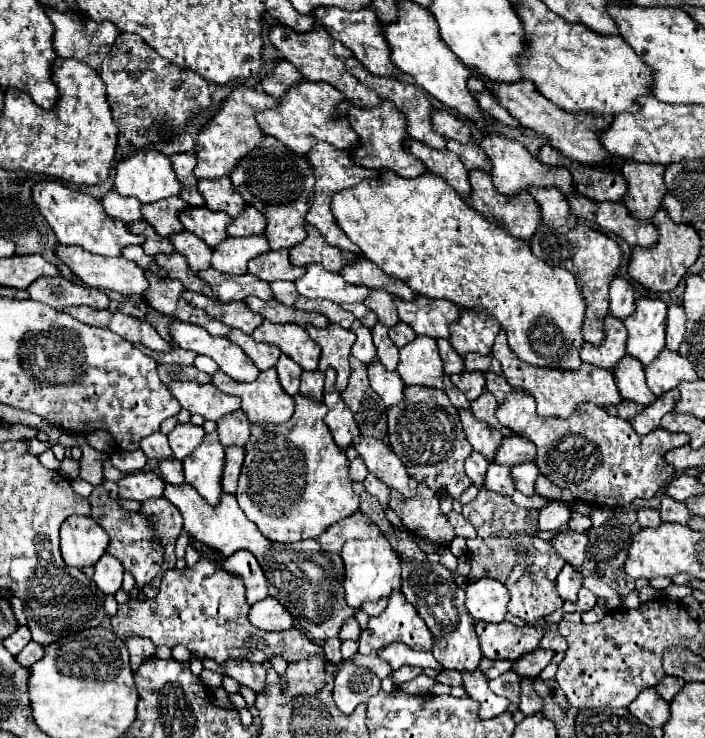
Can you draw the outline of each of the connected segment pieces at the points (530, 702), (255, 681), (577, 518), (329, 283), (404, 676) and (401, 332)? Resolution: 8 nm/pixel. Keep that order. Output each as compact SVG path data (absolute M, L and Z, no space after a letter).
M523 679L521 681L521 701L519 701L519 709L525 715L535 715L543 707L543 701L539 699L539 695L533 691L531 685L533 685L533 679Z
M225 661L221 667L223 667L225 675L251 687L253 691L259 693L265 689L265 673L267 671L263 665L255 665L249 661Z
M573 513L571 519L569 519L569 529L575 529L575 531L589 531L591 527L591 519L587 515L581 515L581 513Z
M307 265L305 275L295 281L299 295L307 299L329 299L333 303L361 303L369 287L351 285L341 275L325 271L321 265Z
M401 667L401 669L397 669L395 673L391 673L391 677L395 679L395 683L397 685L401 685L401 683L405 683L405 681L411 681L411 679L415 679L417 675L421 675L423 673L423 669L421 667Z
M397 323L397 325L393 325L391 329L389 329L389 339L397 345L397 347L403 347L403 345L407 345L409 341L413 341L415 339L415 331L409 327L409 325L405 325L405 323Z

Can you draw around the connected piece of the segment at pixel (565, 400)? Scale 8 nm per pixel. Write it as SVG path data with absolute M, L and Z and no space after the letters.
M503 329L495 337L493 357L501 361L503 373L505 373L507 381L513 387L525 389L525 391L529 391L535 397L537 413L543 415L543 417L569 417L575 411L575 407L579 403L583 403L583 401L595 403L599 407L605 407L609 403L613 403L613 405L621 403L621 395L617 391L617 385L613 381L613 373L611 371L599 369L599 367L587 365L587 363L583 363L575 371L567 371L567 369L539 369L535 365L523 365L523 361L519 361L519 357L515 357L511 347L507 345L507 335L503 333Z

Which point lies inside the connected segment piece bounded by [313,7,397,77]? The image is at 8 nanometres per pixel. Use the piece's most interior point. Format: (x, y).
(360, 31)

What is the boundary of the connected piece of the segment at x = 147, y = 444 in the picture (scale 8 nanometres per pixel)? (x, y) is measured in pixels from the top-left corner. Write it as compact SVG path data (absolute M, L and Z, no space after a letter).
M159 431L159 433L153 433L151 437L145 437L145 439L141 441L141 449L145 451L145 455L147 455L149 459L157 459L157 461L167 459L167 457L173 455L173 453L171 453L171 447L169 447L169 443L167 443L167 435L163 435L161 431Z

